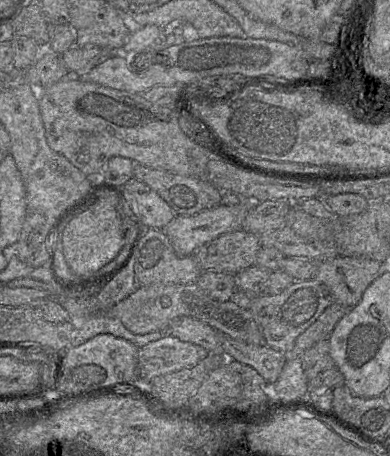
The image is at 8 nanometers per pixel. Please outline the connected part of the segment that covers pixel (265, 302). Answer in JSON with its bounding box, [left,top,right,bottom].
[249,278,332,353]

